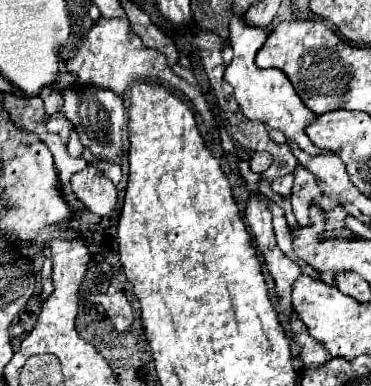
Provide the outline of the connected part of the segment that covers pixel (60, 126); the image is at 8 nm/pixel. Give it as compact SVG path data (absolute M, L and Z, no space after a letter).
M61 112L49 116L49 118L45 120L45 128L47 128L49 132L57 132L63 142L67 142L67 140L71 138L71 134L75 132L75 126L73 126Z

